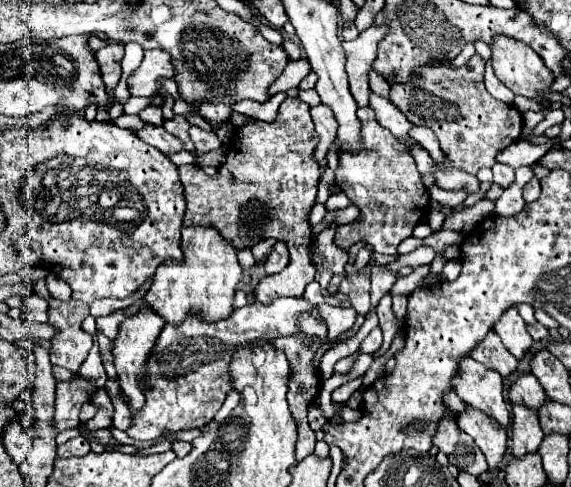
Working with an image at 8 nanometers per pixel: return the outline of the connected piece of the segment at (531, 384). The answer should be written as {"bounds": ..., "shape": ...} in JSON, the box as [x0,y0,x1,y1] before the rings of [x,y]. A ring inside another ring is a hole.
{"bounds":[509,373,545,407],"shape":[[[531,373],[521,375],[515,383],[511,383],[509,387],[509,399],[513,403],[525,403],[527,407],[541,407],[541,403],[545,403],[545,391],[541,387],[541,383],[537,381],[537,377],[533,377]]]}

